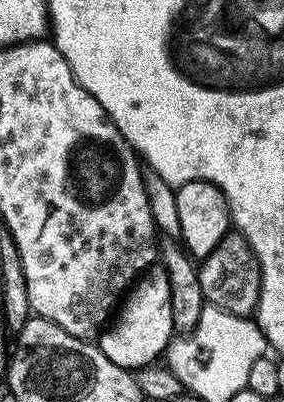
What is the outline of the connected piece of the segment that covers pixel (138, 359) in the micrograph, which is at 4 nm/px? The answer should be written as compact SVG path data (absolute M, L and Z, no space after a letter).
M154 265L138 278L132 290L124 296L115 318L100 332L99 346L108 359L115 361L115 365L140 369L160 360L166 354L166 347L174 335L171 285L164 266Z

